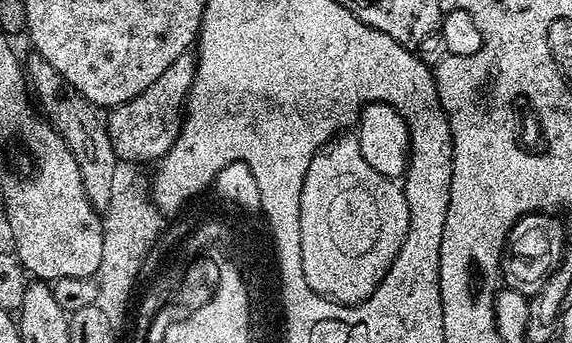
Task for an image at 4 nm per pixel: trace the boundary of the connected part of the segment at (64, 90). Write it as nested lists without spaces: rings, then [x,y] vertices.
[[[31,53],[31,56],[25,59],[25,75],[34,98],[35,95],[39,98],[39,107],[44,111],[42,114],[46,122],[50,123],[73,153],[77,169],[81,169],[85,193],[91,198],[92,205],[96,211],[105,212],[110,203],[113,171],[121,161],[107,140],[107,128],[100,112],[95,104],[77,93],[77,89],[73,89],[73,85],[69,85],[69,81],[65,81],[65,77],[61,77],[61,73],[57,73],[57,69],[53,69],[53,65],[49,65],[49,61],[45,61],[45,57],[38,53]]]

